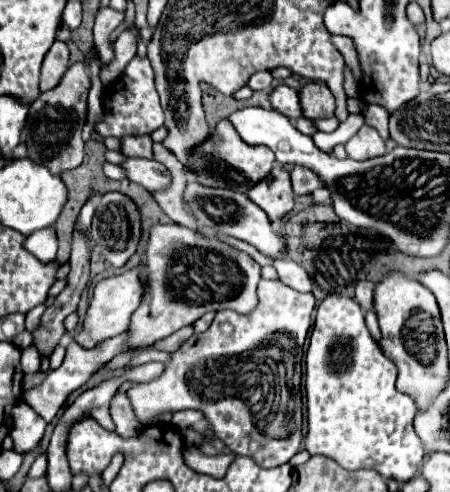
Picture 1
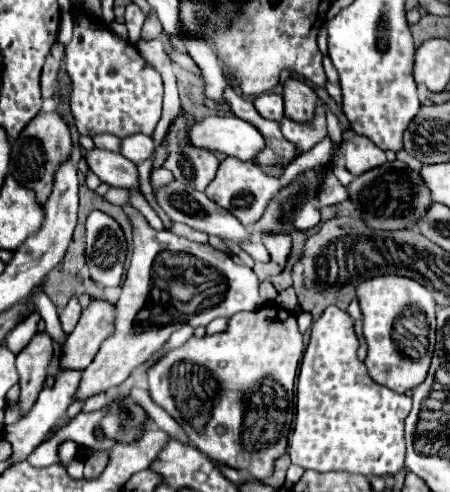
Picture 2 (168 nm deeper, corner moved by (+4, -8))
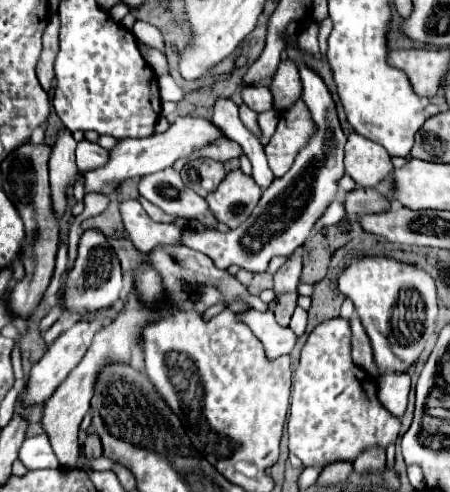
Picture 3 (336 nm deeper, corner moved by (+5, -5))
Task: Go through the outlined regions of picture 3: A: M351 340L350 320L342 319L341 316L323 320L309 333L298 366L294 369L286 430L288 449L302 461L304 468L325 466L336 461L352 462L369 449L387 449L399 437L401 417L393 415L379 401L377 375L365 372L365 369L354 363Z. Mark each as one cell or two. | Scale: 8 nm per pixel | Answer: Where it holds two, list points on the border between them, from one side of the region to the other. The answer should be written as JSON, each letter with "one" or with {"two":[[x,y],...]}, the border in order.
{"A":"one"}

